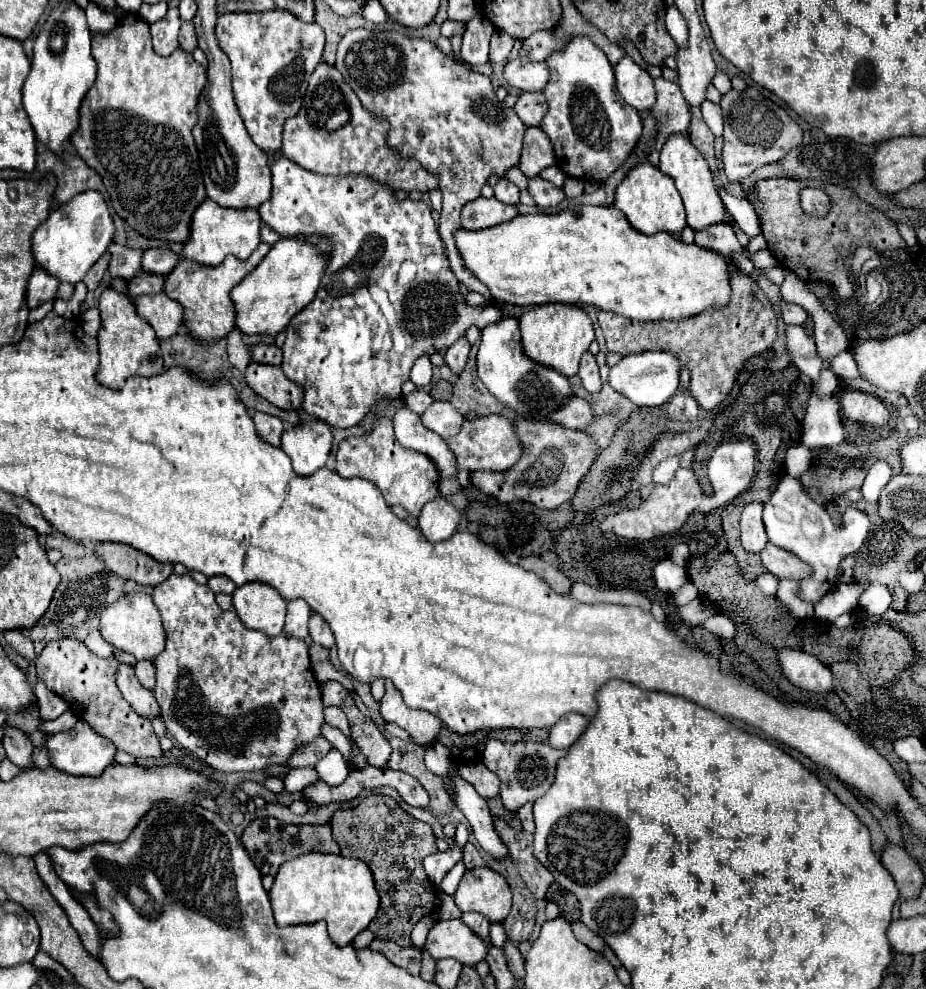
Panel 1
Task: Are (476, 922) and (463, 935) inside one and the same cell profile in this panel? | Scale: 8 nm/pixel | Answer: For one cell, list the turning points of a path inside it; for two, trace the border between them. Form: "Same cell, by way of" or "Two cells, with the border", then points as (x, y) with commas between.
Two cells, with the border (461, 918), (476, 935), (482, 936), (490, 943)

